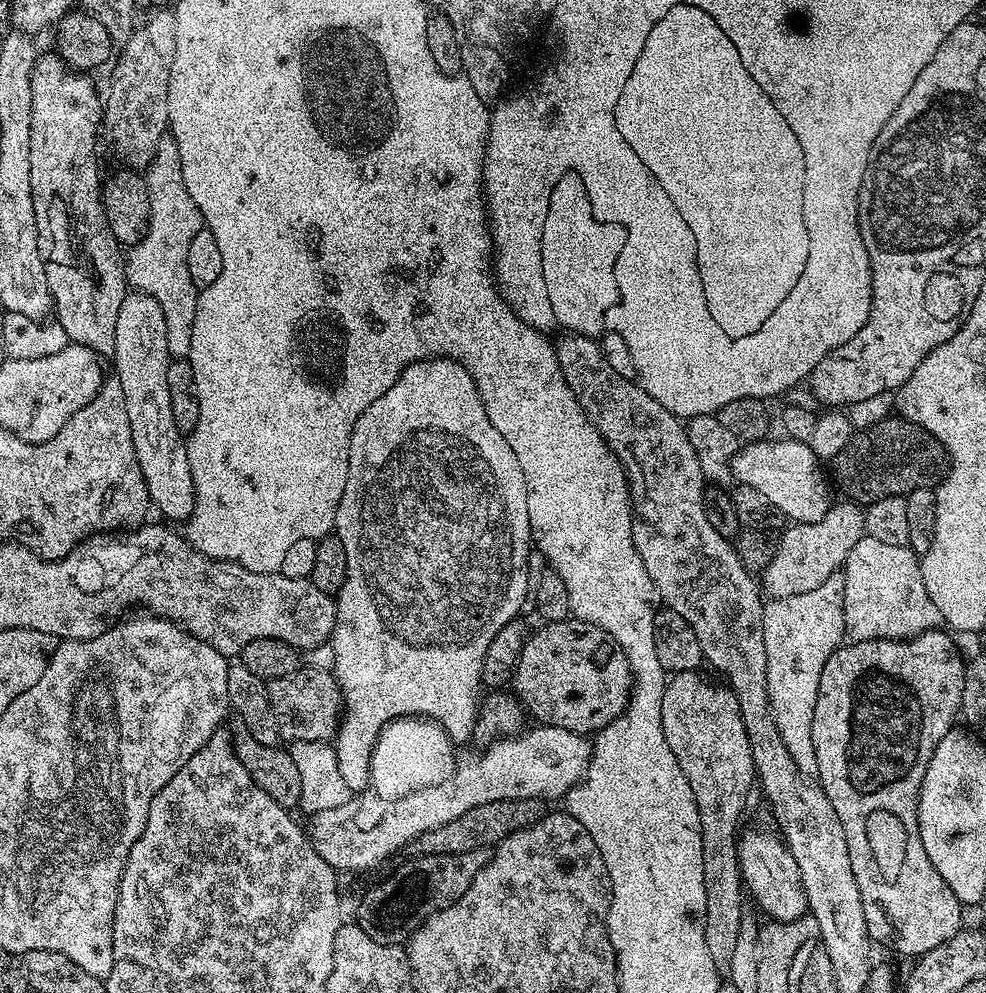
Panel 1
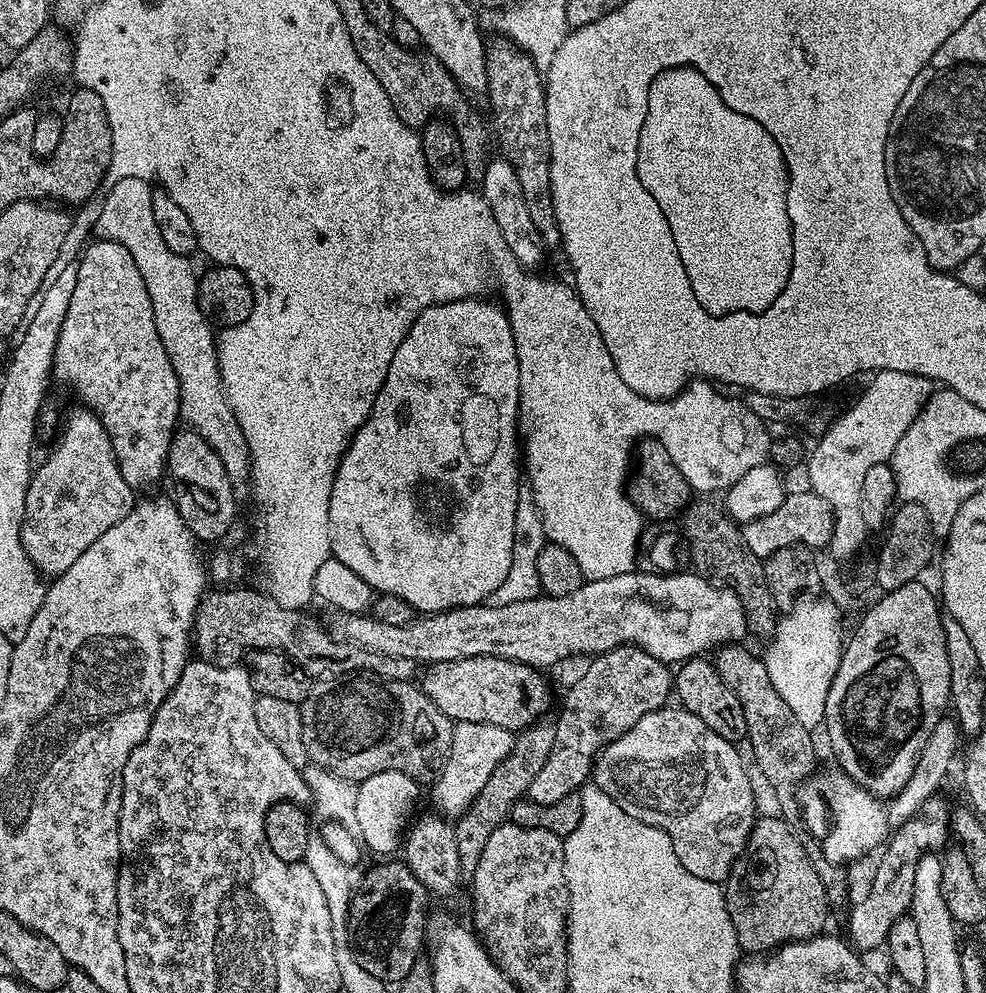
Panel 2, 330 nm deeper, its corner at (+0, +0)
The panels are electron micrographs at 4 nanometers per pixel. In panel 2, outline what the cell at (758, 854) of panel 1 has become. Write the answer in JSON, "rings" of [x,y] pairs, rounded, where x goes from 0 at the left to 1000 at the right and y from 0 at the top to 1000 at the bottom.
{"rings":[[[674,711],[665,717],[647,723],[647,727],[643,727],[643,731],[635,735],[635,739],[631,739],[623,747],[616,749],[601,768],[599,784],[605,794],[611,795],[623,808],[627,808],[627,812],[631,812],[631,816],[635,816],[639,824],[647,824],[647,828],[655,828],[673,837],[684,852],[684,860],[688,860],[688,868],[692,868],[692,872],[696,872],[696,876],[700,876],[704,884],[716,884],[720,888],[730,890],[737,887],[742,870],[754,860],[759,842],[769,825],[767,802],[763,799],[763,785],[759,782],[759,777],[755,774],[755,765],[746,753],[749,752],[743,746],[728,743],[728,739],[724,739],[724,735],[720,735],[720,731],[712,727],[712,723],[704,723],[704,719],[700,719],[695,713],[689,711]]]}

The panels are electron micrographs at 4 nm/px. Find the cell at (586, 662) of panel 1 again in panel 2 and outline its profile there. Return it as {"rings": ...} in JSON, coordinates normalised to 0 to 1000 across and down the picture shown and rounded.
{"rings":[[[504,661],[444,667],[433,670],[429,677],[424,685],[425,692],[459,727],[493,727],[520,735],[537,733],[553,720],[560,705],[551,676]]]}

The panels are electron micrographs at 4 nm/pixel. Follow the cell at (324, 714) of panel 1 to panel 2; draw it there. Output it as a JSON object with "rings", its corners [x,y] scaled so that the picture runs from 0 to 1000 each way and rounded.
{"rings":[[[376,679],[325,683],[303,710],[313,766],[348,785],[364,788],[379,779],[407,777],[426,788],[429,781],[438,783],[445,778],[456,755],[459,726],[436,707],[429,693],[413,685],[390,685]]]}

